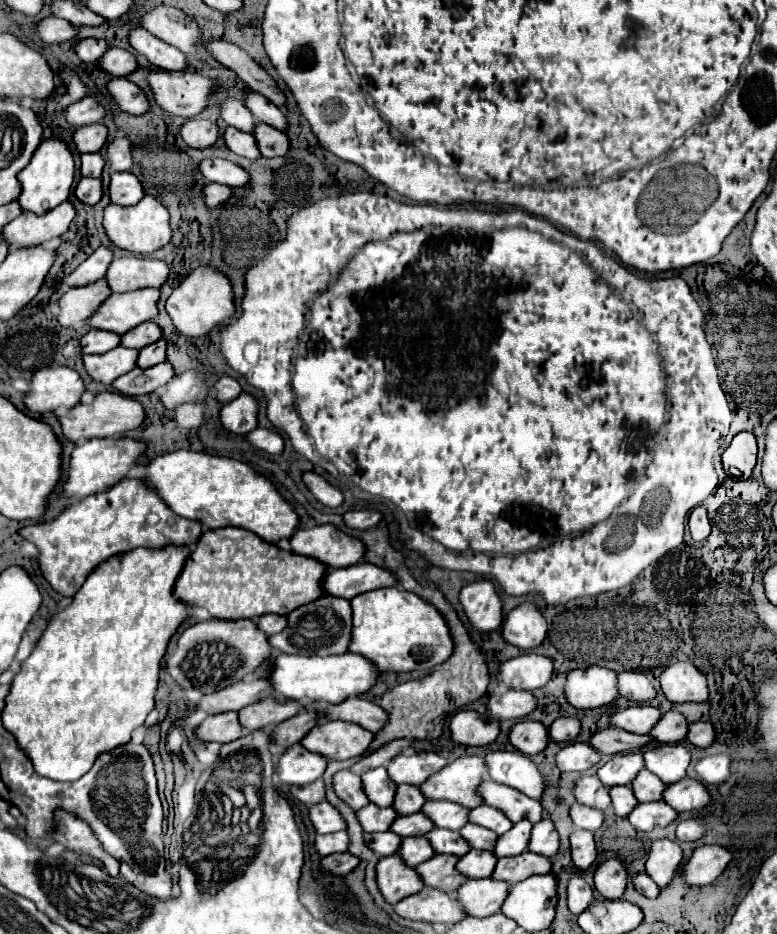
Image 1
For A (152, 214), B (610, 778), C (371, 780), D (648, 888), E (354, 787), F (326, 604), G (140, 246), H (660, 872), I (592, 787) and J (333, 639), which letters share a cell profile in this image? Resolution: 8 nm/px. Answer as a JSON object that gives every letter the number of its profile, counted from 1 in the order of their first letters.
{"A":1,"B":2,"C":3,"D":4,"E":5,"F":6,"G":1,"H":7,"I":8,"J":6}

